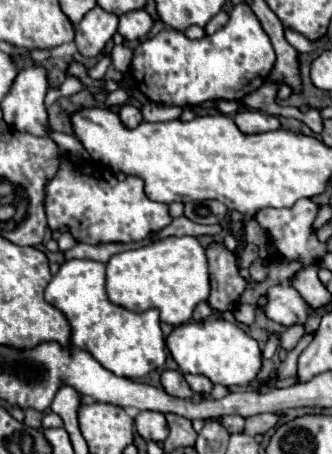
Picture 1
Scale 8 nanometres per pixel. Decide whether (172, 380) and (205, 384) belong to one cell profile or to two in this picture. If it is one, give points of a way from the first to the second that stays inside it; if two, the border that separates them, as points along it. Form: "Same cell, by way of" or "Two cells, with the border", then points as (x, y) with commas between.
Two cells, with the border (182, 373), (185, 382), (191, 387), (191, 390), (193, 390), (195, 394)

